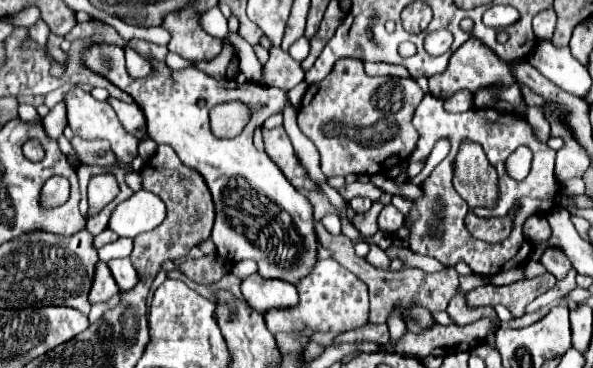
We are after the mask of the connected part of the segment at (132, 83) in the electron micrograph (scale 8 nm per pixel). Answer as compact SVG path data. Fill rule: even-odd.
M106 41L88 47L82 53L82 65L132 95L144 113L146 135L158 145L170 145L184 165L202 173L216 205L216 223L210 239L222 259L232 263L254 259L262 277L284 279L294 285L312 271L318 247L312 205L290 181L284 181L278 165L252 145L254 129L272 113L284 109L288 101L284 91L252 81L232 87L232 81L216 81L194 67L172 71L158 59L150 59L154 73L142 79L130 79L124 63L124 47ZM228 101L248 105L250 121L238 137L218 139L210 131L208 113L212 107Z

